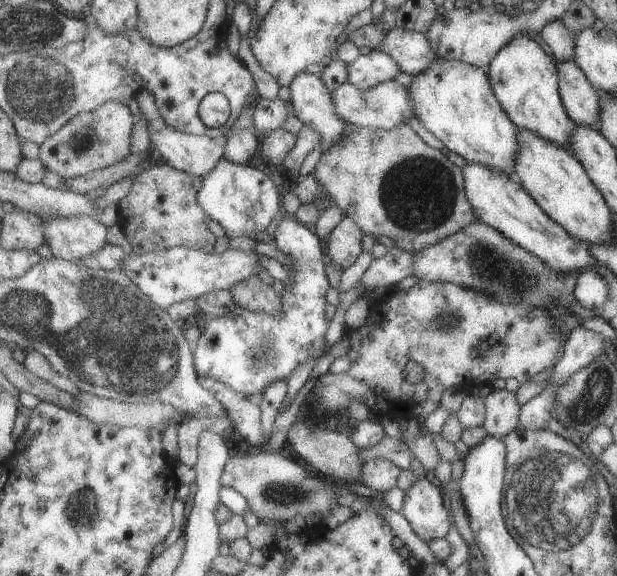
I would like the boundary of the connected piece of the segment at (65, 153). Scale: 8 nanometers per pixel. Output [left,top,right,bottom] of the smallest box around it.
[39,100,138,178]

